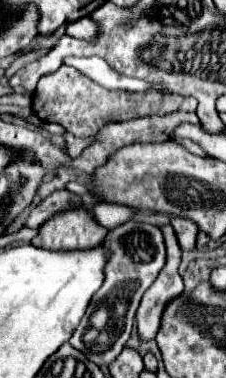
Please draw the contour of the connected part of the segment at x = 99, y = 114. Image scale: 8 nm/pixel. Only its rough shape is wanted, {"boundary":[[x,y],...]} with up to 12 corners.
{"boundary":[[78,69],[44,75],[38,119],[76,137],[110,121],[196,111],[194,97],[108,91]]}

